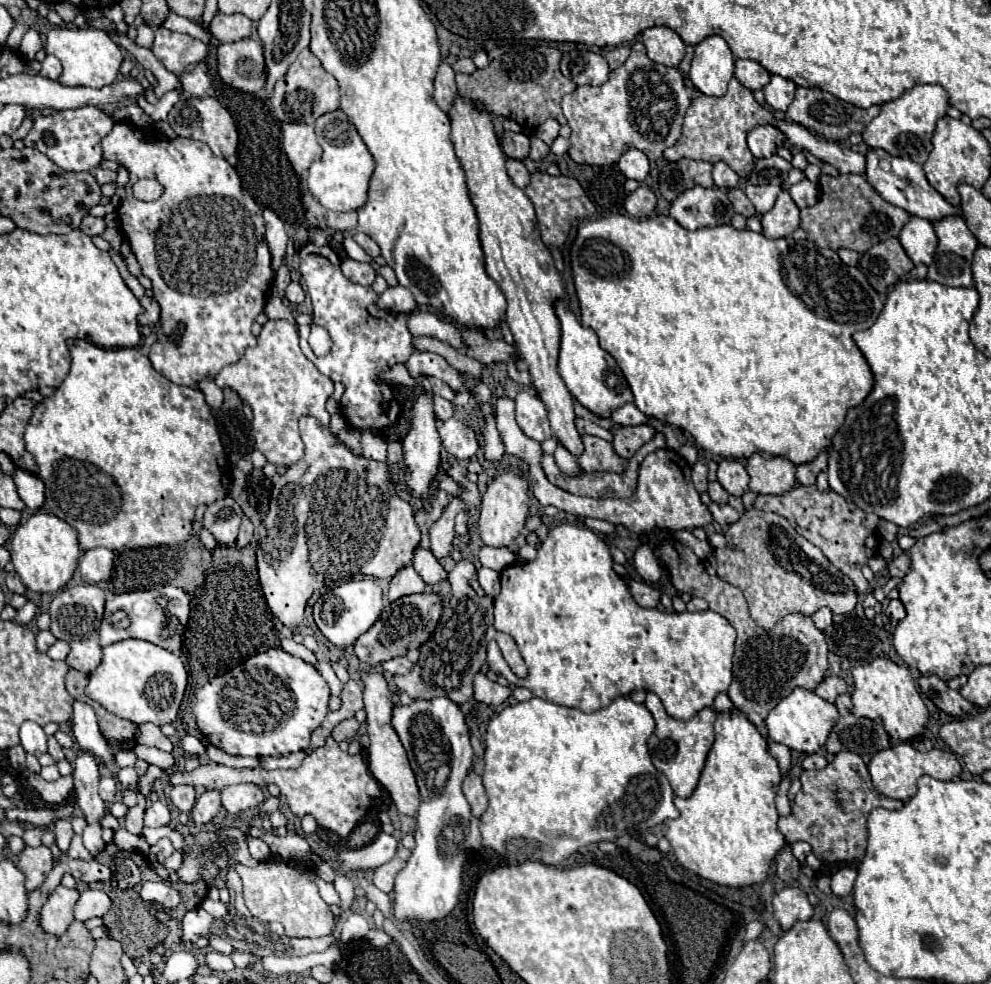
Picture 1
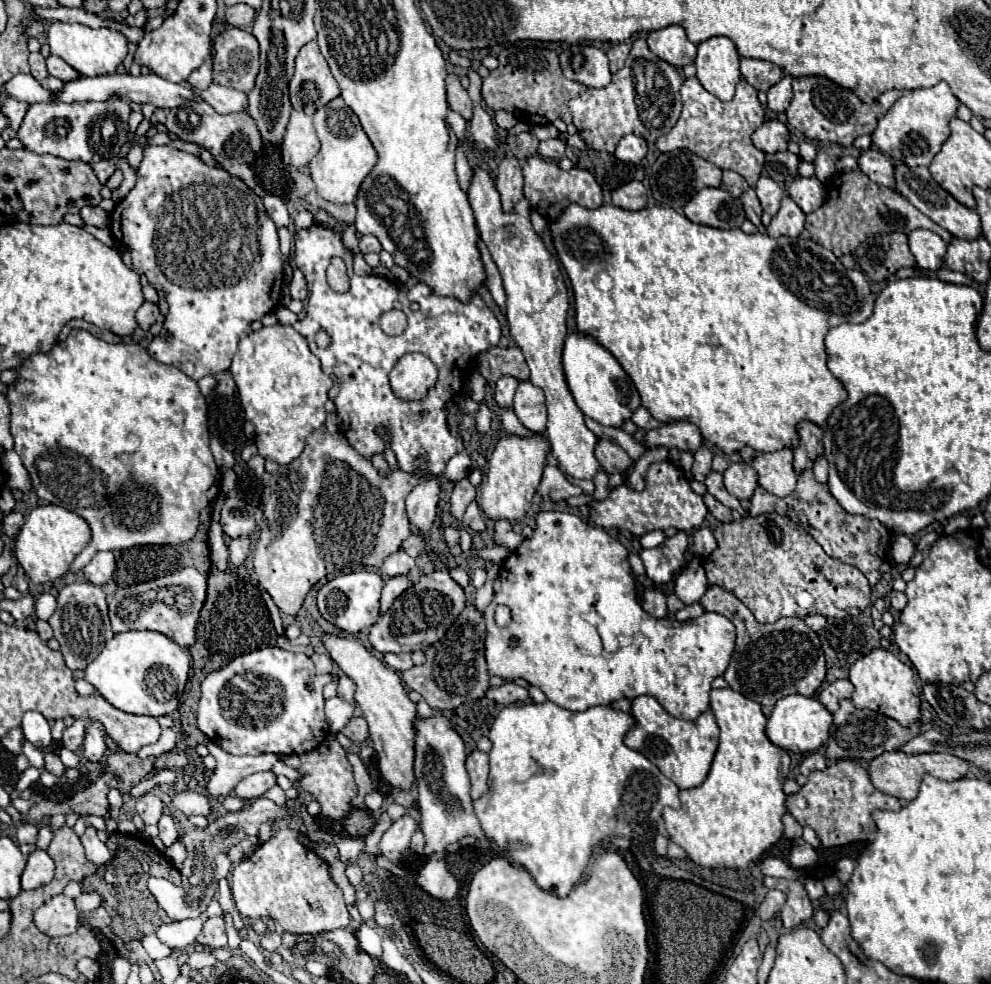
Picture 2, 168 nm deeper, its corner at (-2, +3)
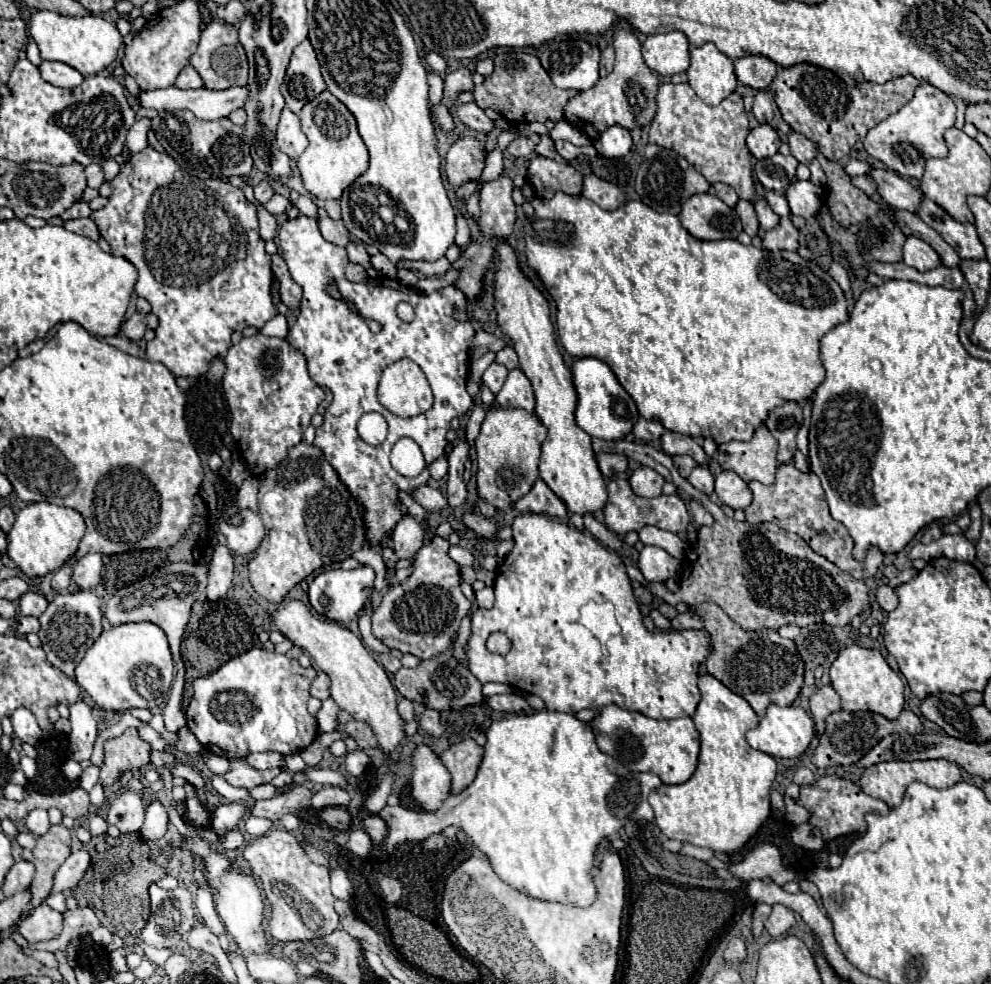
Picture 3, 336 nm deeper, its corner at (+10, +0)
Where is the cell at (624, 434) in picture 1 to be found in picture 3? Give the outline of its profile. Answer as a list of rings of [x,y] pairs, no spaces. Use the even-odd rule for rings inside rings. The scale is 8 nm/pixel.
[[[667,432],[667,434],[661,438],[661,446],[663,446],[663,450],[665,450],[669,456],[689,454],[697,464],[709,466],[709,456],[703,452],[703,448],[701,448],[691,436],[677,434],[677,432]]]

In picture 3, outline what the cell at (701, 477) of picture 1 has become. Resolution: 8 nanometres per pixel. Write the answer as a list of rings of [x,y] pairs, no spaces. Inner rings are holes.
[[[673,456],[673,462],[675,462],[675,466],[679,468],[679,474],[681,474],[683,478],[687,478],[689,472],[697,466],[697,462],[695,462],[691,456]]]

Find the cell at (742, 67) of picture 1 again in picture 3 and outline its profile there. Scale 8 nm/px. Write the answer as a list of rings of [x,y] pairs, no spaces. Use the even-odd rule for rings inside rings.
[[[751,54],[735,62],[735,74],[741,84],[751,86],[755,90],[765,90],[777,74],[777,64],[765,56]]]

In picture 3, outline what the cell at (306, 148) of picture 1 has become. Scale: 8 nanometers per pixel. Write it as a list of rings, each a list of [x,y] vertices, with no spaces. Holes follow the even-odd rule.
[[[283,108],[281,120],[277,126],[277,146],[285,152],[291,160],[297,160],[301,152],[307,148],[307,136],[301,132],[299,116],[293,114],[289,108]]]

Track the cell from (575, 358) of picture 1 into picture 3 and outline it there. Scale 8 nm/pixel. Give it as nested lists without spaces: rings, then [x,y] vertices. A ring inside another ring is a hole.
[[[597,358],[575,360],[573,362],[573,384],[575,384],[577,396],[579,396],[575,418],[577,418],[579,428],[585,430],[591,438],[623,440],[633,430],[635,420],[639,420],[637,406],[605,362],[597,360]]]

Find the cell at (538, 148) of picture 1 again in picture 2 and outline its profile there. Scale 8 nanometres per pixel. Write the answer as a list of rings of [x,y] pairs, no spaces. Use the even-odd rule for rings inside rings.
[[[547,139],[539,143],[537,153],[545,159],[561,159],[565,155],[565,143],[561,139]]]

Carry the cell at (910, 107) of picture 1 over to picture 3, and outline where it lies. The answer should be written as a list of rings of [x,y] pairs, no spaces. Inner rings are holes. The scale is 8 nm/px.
[[[923,82],[917,88],[917,92],[909,104],[905,104],[899,112],[891,114],[887,120],[883,120],[875,128],[871,128],[871,132],[867,132],[863,146],[865,146],[867,154],[885,162],[891,170],[899,172],[901,176],[921,180],[925,162],[929,158],[947,156],[949,150],[945,146],[943,134],[953,124],[955,124],[955,102],[953,102],[953,98],[949,94],[941,92],[939,88]]]

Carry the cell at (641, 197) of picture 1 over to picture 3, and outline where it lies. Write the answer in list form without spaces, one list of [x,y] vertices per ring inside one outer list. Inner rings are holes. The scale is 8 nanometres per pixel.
[[[587,174],[583,178],[583,196],[593,200],[605,210],[615,210],[625,202],[625,194],[619,186],[597,178],[595,174]]]

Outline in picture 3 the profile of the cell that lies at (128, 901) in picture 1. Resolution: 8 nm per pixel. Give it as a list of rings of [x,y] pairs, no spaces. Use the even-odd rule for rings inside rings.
[[[141,832],[121,834],[119,838],[111,838],[107,834],[91,838],[89,844],[83,848],[91,856],[91,866],[79,886],[73,890],[73,896],[80,907],[89,906],[99,916],[101,924],[119,934],[121,938],[129,934],[137,934],[143,930],[149,918],[149,886],[151,882],[161,880],[167,870],[161,868],[151,858],[151,850],[147,840],[143,840]]]

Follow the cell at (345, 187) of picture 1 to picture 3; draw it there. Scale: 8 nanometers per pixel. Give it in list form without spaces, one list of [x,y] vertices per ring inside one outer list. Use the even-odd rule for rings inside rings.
[[[323,90],[319,96],[315,96],[315,100],[303,106],[299,118],[303,132],[309,138],[307,150],[297,160],[305,188],[321,200],[341,198],[343,190],[353,184],[369,166],[367,146],[357,132],[355,116],[329,90]]]

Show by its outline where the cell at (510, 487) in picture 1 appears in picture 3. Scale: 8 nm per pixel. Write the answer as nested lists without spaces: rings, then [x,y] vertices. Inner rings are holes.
[[[491,406],[487,412],[479,436],[475,438],[477,450],[477,492],[491,502],[497,510],[505,510],[527,494],[539,478],[539,454],[541,442],[547,436],[547,428],[541,420],[523,408]]]

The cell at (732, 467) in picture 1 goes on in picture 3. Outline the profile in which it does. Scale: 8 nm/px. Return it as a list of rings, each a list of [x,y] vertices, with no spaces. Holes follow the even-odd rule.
[[[721,472],[715,478],[715,492],[719,500],[733,510],[745,510],[753,500],[753,492],[747,482],[743,482],[735,472]]]

